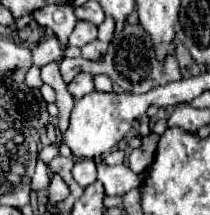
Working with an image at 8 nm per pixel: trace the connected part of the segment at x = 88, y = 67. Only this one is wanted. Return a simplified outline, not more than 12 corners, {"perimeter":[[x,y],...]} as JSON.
{"perimeter":[[123,23],[97,61],[63,57],[71,83],[79,71],[107,75],[123,91],[147,93],[181,81],[175,55],[155,55],[151,35]]}

